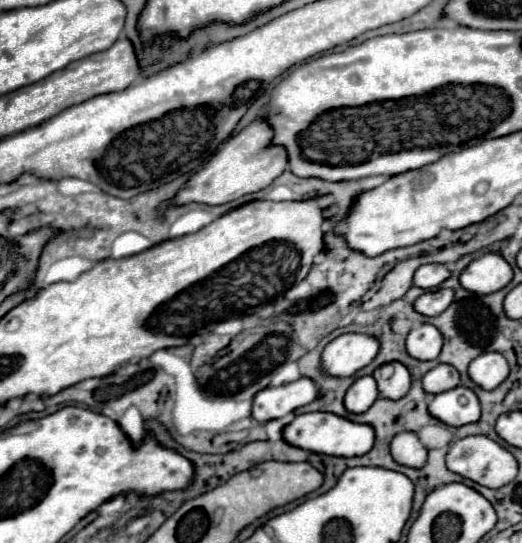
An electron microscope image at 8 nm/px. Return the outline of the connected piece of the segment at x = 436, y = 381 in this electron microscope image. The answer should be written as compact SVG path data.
M437 364L423 376L423 390L429 394L445 392L459 384L459 372L451 364Z

